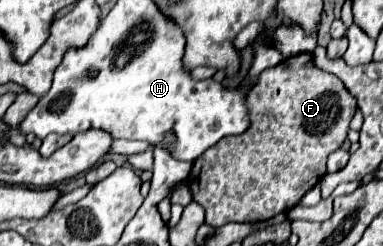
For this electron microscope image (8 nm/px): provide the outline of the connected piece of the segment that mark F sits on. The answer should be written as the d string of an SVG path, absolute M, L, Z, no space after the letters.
M294 55L284 63L266 69L260 81L248 93L250 131L234 137L224 137L192 163L186 179L194 193L194 201L204 207L206 223L218 229L226 223L248 223L270 219L286 213L326 175L326 159L346 139L350 119L356 113L356 99L346 91L338 77L318 69L310 55Z

